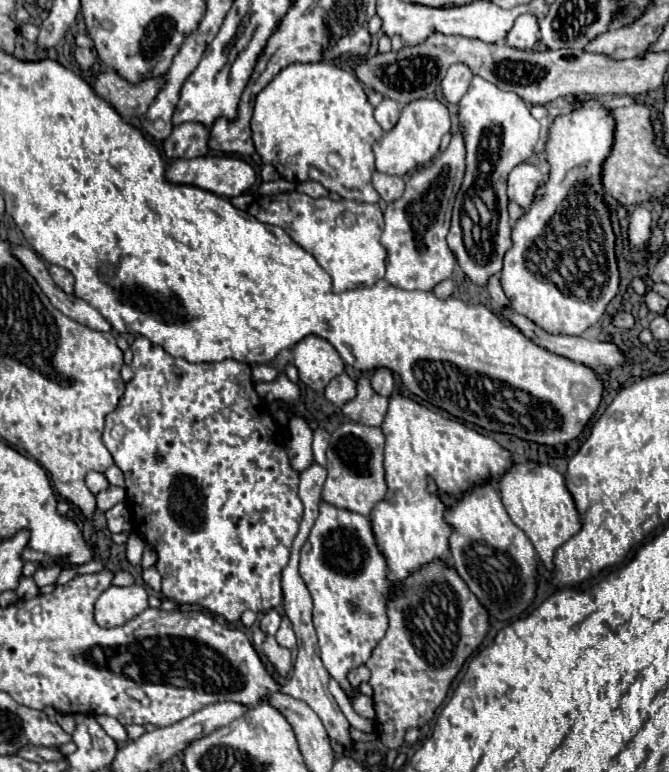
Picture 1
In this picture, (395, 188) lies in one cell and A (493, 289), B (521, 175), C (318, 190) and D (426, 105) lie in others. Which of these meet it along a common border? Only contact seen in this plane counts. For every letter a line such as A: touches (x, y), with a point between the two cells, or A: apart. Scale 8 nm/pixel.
A: apart
B: apart
C: apart
D: touches (390, 174)

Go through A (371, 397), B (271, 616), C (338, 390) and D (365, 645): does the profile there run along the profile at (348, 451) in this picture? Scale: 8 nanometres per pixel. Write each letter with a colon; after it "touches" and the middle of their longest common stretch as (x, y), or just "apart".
A: touches (361, 423)
B: apart
C: apart
D: touches (345, 509)

